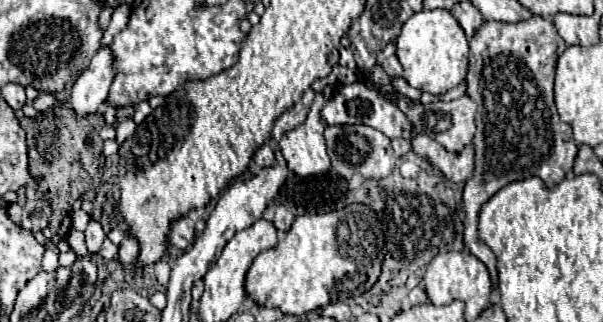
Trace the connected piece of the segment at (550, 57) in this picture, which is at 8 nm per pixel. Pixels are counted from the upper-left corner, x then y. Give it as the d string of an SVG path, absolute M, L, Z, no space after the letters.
M532 16L530 20L522 20L518 24L506 24L496 20L484 20L482 28L474 32L470 42L470 68L466 76L466 94L478 104L476 114L476 134L474 134L474 150L476 150L476 166L470 180L464 186L464 246L486 264L490 278L498 284L496 272L496 256L494 252L478 238L478 214L482 204L490 200L500 188L514 180L524 180L526 174L538 176L546 186L554 186L566 178L572 170L574 158L578 154L578 146L572 138L570 124L562 122L554 104L554 72L558 57L567 48L564 40L558 36L554 22L550 18Z

